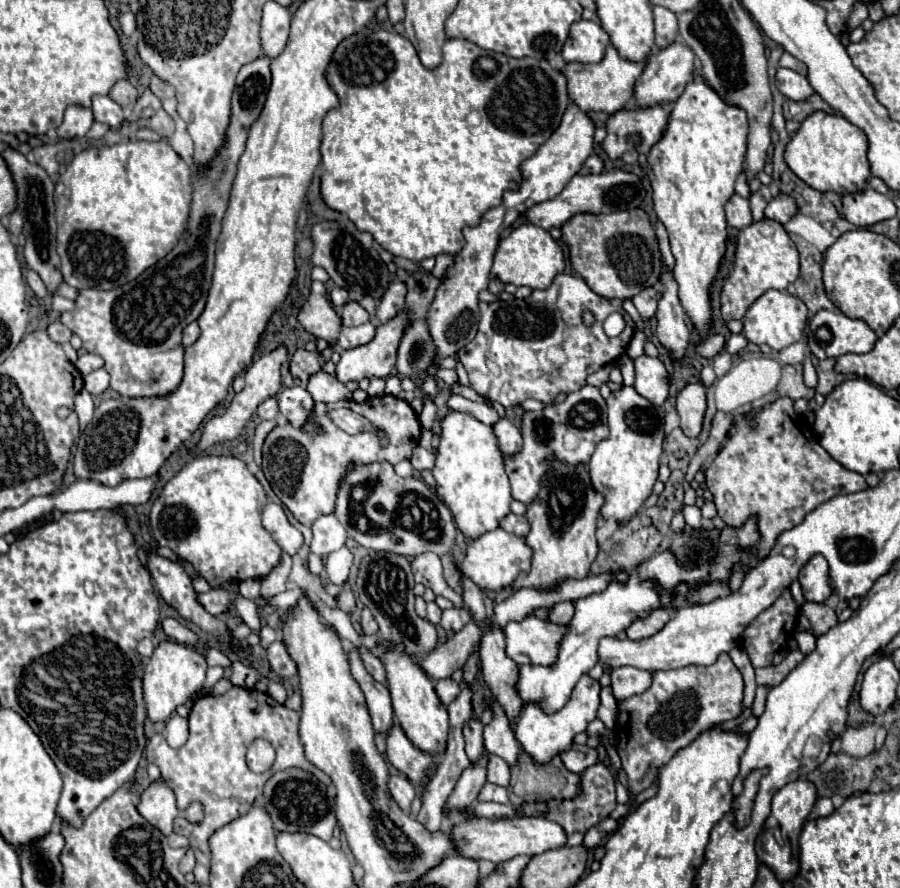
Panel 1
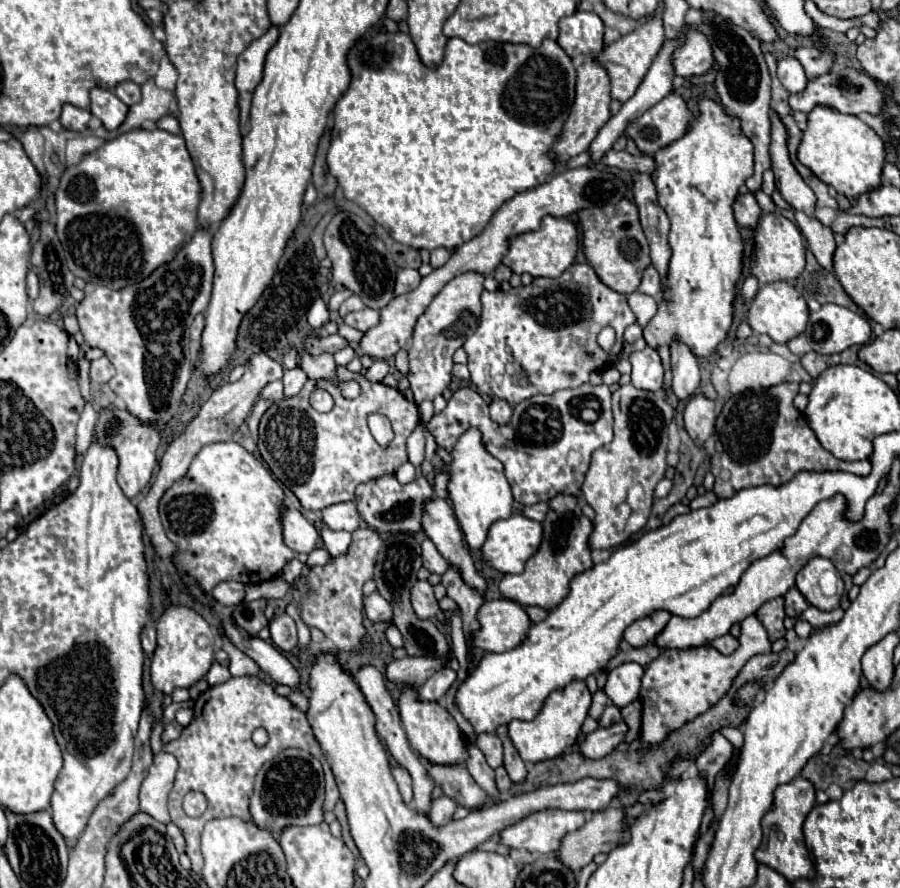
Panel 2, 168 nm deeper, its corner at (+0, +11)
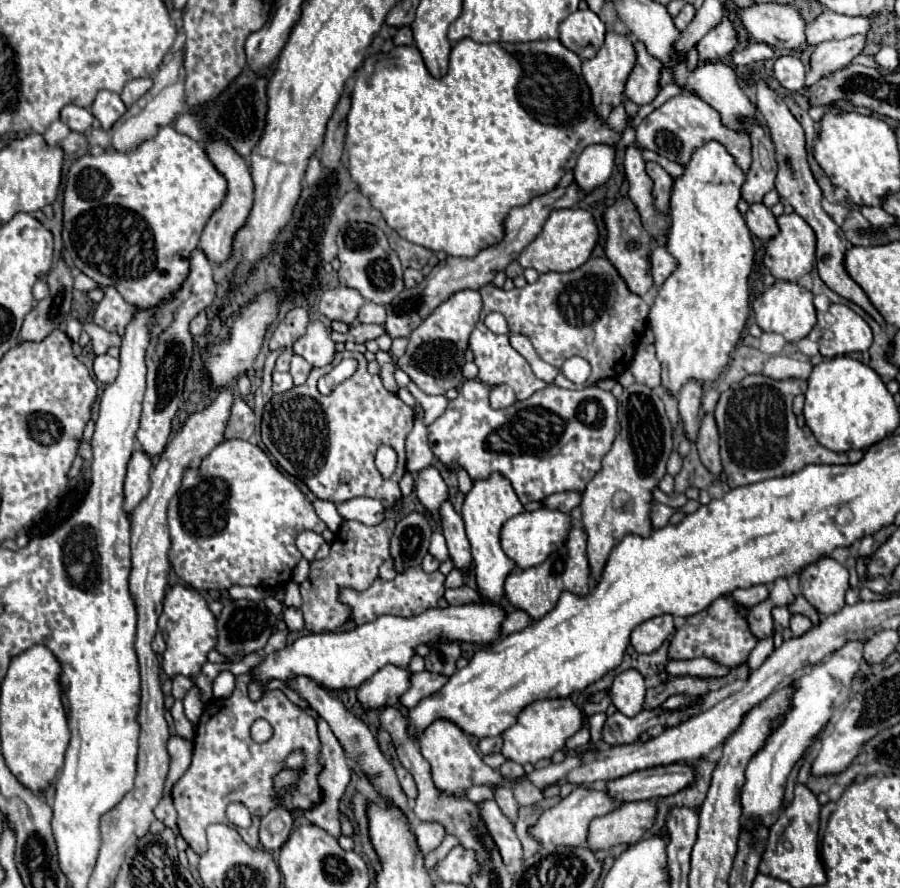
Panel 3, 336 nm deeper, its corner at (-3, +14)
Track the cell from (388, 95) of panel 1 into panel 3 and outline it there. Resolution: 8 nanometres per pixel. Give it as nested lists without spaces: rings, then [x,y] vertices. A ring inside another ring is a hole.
[[[463,38],[451,50],[449,72],[441,78],[429,74],[421,52],[417,46],[395,46],[387,54],[377,54],[365,58],[363,66],[357,72],[355,86],[351,92],[351,110],[347,114],[347,132],[345,132],[345,150],[349,154],[349,174],[353,182],[359,186],[361,194],[369,198],[371,206],[375,206],[387,226],[391,226],[401,238],[425,246],[433,252],[447,252],[449,256],[475,256],[479,250],[497,244],[503,238],[503,220],[513,206],[527,204],[533,196],[539,196],[547,190],[553,190],[563,178],[565,170],[573,168],[581,150],[589,144],[617,144],[621,140],[621,132],[611,130],[605,122],[593,116],[589,88],[581,76],[581,60],[575,52],[567,50],[559,40],[543,40],[543,42],[491,42],[479,44],[471,38]]]

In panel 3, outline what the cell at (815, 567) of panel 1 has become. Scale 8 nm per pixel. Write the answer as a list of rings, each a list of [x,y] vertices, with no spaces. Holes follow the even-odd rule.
[[[823,556],[801,570],[799,588],[819,614],[835,614],[845,606],[845,592],[849,588],[847,568],[831,556]]]

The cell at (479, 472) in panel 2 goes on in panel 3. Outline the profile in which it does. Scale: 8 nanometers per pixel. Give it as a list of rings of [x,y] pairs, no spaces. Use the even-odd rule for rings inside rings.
[[[491,472],[483,480],[473,480],[471,490],[465,494],[461,516],[463,516],[463,522],[465,522],[467,538],[471,542],[473,572],[475,572],[475,578],[477,578],[477,586],[493,602],[501,600],[501,596],[503,596],[503,582],[505,582],[507,574],[515,568],[513,560],[507,558],[507,554],[501,550],[499,532],[501,532],[501,526],[509,518],[517,516],[519,512],[523,512],[523,504],[519,502],[511,482],[507,482],[507,478],[503,474],[499,474],[499,472]]]

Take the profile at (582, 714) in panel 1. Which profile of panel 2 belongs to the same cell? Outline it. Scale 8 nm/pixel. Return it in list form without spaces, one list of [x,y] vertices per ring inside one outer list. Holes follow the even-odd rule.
[[[572,681],[562,691],[550,693],[546,697],[540,713],[532,721],[512,721],[512,723],[508,723],[508,737],[514,743],[522,761],[538,763],[538,761],[546,761],[546,759],[556,759],[568,747],[572,747],[580,729],[582,729],[582,723],[588,715],[590,703],[592,703],[592,695],[586,689],[586,683]]]

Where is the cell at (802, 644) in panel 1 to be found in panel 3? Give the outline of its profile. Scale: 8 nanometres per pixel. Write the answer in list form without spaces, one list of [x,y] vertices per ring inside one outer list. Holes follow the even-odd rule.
[[[795,614],[793,618],[791,618],[791,630],[793,630],[793,634],[795,636],[801,636],[801,634],[805,634],[807,630],[811,630],[811,620],[809,618],[805,618],[805,616],[801,616],[801,614]]]

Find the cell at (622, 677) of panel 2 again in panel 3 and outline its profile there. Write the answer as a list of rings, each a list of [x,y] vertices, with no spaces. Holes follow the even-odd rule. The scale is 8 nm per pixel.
[[[639,670],[621,672],[611,686],[611,700],[617,710],[625,716],[635,716],[643,708],[645,698],[645,680]]]

